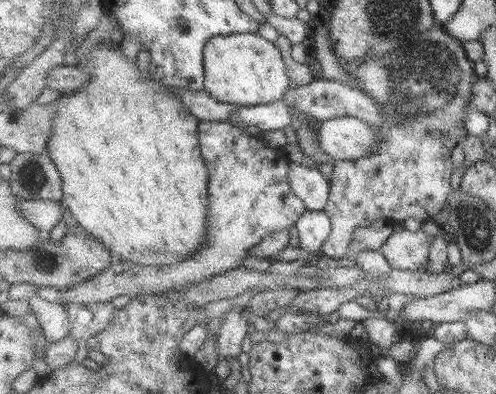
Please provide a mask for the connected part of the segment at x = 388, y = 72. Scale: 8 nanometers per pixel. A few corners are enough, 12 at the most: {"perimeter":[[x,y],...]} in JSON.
{"perimeter":[[434,27],[377,58],[336,59],[380,104],[371,154],[334,161],[332,233],[430,223],[478,76]]}

